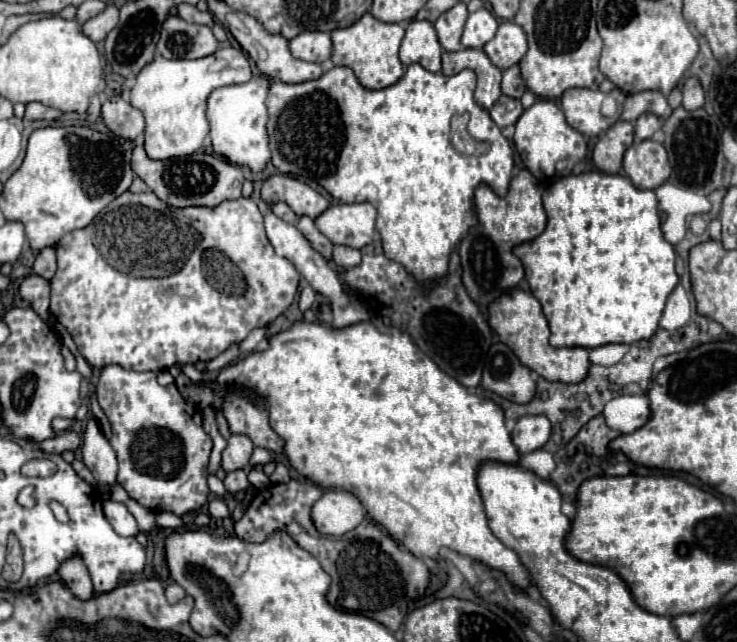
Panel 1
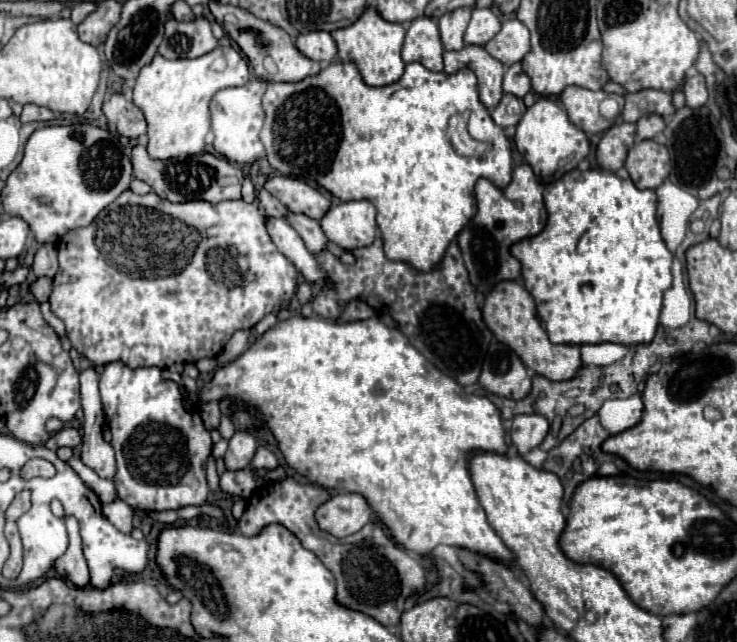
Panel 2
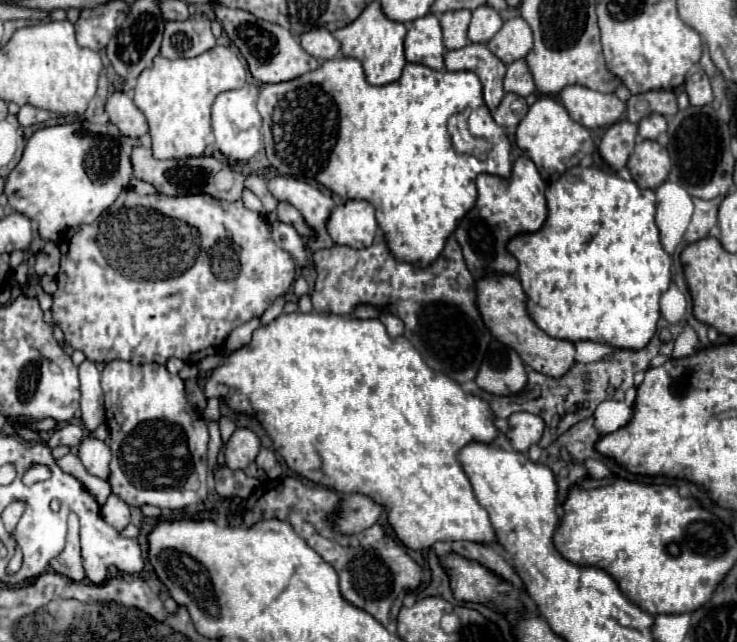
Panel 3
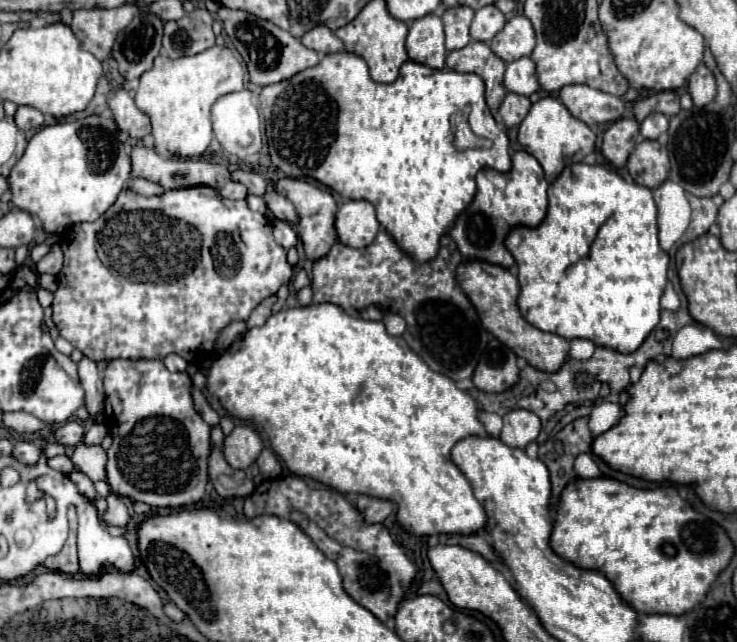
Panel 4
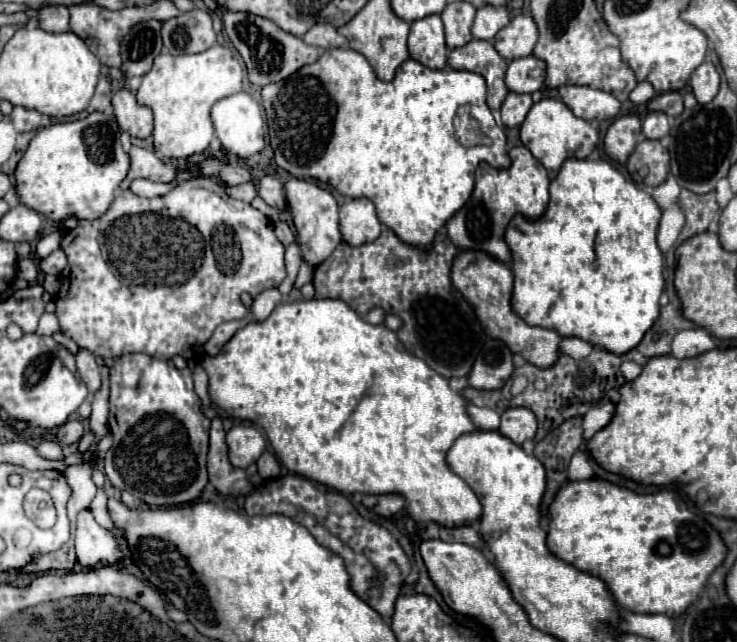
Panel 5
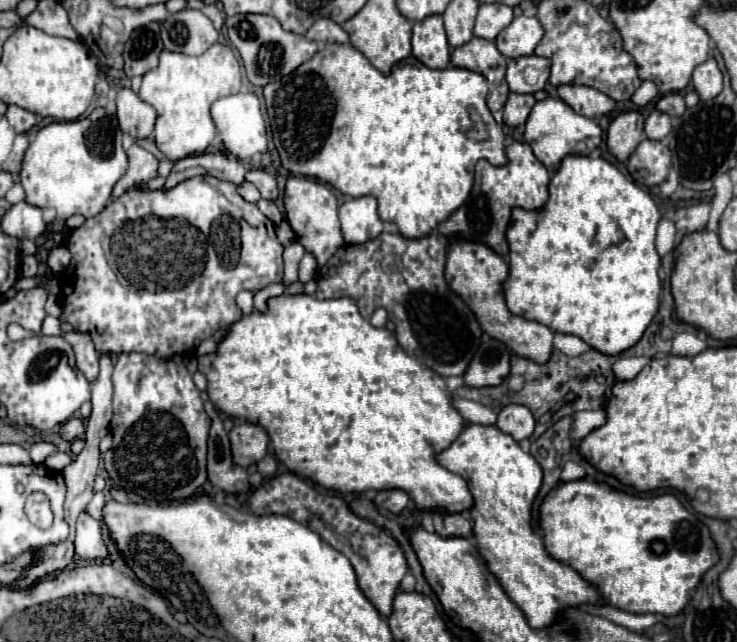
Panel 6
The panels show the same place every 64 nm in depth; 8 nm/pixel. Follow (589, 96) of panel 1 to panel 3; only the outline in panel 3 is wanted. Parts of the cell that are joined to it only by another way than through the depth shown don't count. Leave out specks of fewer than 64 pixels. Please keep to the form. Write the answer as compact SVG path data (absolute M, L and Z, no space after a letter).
M566 86L560 92L560 100L566 106L566 110L570 112L570 118L576 120L578 124L586 126L588 130L610 126L616 120L620 120L620 116L624 114L624 102L616 94L602 94L602 92L586 88L586 86Z

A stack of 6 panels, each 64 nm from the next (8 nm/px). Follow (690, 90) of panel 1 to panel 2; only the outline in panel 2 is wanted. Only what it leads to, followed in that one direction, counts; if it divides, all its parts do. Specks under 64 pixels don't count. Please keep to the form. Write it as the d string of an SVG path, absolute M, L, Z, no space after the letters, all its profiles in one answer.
M702 74L686 78L682 90L684 90L684 96L686 96L686 106L688 108L700 108L708 100L708 90L706 90Z

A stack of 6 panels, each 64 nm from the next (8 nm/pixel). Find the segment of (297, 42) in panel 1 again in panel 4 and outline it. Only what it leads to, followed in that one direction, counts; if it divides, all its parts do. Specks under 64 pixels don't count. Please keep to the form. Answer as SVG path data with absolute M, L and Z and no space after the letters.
M324 24L312 28L310 32L306 32L302 38L302 44L314 52L322 52L322 54L334 54L334 52L342 52L344 44L340 38L336 38Z

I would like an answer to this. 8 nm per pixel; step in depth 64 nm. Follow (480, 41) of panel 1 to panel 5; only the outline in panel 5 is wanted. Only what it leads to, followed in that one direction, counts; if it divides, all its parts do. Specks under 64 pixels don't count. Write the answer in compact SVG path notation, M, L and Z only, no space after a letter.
M482 6L476 12L472 24L472 36L476 40L494 40L494 36L510 22L510 16L502 6Z

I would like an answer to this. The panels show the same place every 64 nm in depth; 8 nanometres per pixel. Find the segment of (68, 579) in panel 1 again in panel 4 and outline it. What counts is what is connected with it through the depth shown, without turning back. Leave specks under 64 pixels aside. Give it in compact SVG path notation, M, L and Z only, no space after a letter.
M70 508L68 510L68 520L70 520L70 536L64 544L64 548L56 554L56 556L50 556L44 566L48 570L56 570L56 572L64 572L64 574L78 574L80 570L80 564L78 564L78 550L76 550L76 528L78 528L78 522L76 522L76 510Z

